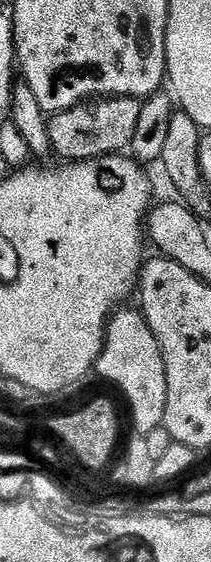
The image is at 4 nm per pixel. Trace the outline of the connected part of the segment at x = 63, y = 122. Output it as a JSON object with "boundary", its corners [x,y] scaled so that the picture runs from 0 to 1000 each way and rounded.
{"boundary":[[[512,173],[398,180],[322,198],[251,203],[227,215],[227,247],[256,262],[256,272],[294,278],[289,285],[313,290],[592,274],[626,254],[626,240],[645,240],[645,219],[664,219],[668,189],[673,180],[645,173]]]}

